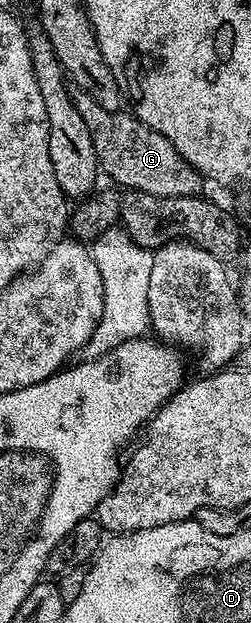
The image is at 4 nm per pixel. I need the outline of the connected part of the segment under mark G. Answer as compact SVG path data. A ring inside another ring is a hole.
M76 91L74 97L77 110L81 110L81 118L85 118L85 126L89 126L95 159L99 161L102 171L107 171L116 180L116 185L124 184L127 188L135 188L131 190L163 196L166 200L174 200L177 196L204 196L222 208L232 207L230 194L218 188L223 186L214 179L205 179L204 173L198 172L179 153L174 142L165 138L165 134L153 130L130 111L110 112L105 110L105 106L97 106L97 98L89 98L89 94Z

